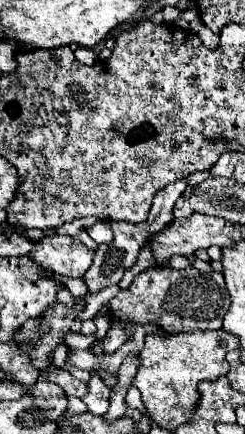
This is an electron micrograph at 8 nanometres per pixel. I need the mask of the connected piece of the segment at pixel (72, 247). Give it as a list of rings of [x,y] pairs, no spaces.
[[[59,234],[37,240],[35,250],[27,256],[41,268],[71,278],[83,278],[93,262],[93,250],[89,250],[79,238]]]

